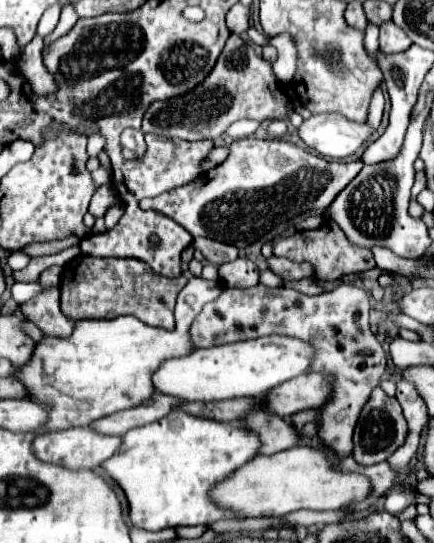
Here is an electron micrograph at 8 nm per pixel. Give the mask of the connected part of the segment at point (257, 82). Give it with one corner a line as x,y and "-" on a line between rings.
231,34
213,70
199,86
183,96
157,100
147,108
143,116
143,132
157,132
157,136
181,140
215,140
241,118
259,122
277,120
287,118
287,112
291,110
293,104
273,76
271,64
257,56
241,36

